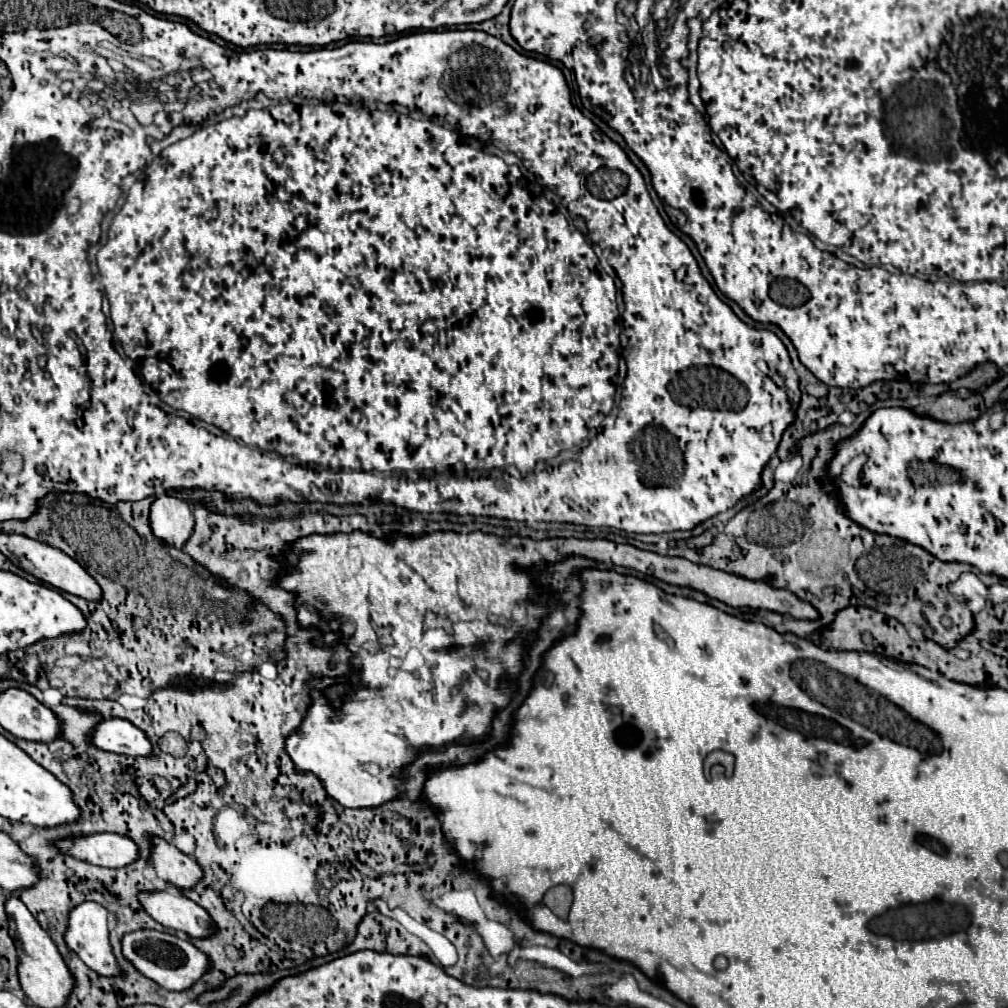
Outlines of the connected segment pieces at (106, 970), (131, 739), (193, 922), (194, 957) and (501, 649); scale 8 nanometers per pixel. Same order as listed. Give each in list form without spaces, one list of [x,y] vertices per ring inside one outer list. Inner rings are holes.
[[[83,901],[83,903],[75,905],[75,907],[71,907],[71,911],[67,913],[65,943],[67,943],[67,947],[73,953],[77,953],[77,957],[87,967],[91,967],[93,971],[97,971],[99,975],[111,977],[111,975],[117,975],[119,969],[117,969],[115,957],[113,957],[113,951],[111,951],[111,945],[109,945],[109,927],[107,927],[107,921],[109,921],[109,913],[99,903]]]
[[[113,717],[101,719],[91,731],[91,745],[99,747],[101,751],[123,753],[123,755],[149,755],[151,743],[141,729],[133,723]]]
[[[139,891],[139,905],[157,923],[175,931],[185,931],[191,937],[207,937],[211,933],[209,913],[179,891]]]
[[[139,929],[123,935],[121,951],[125,959],[131,961],[141,975],[153,979],[155,983],[159,983],[163,989],[169,991],[183,991],[191,987],[209,967],[207,955],[201,953],[195,945],[191,945],[189,941],[181,941],[171,933],[161,933],[153,929]]]
[[[355,531],[355,535],[307,535],[303,539],[295,539],[293,545],[289,545],[289,549],[285,553],[275,555],[275,559],[279,559],[283,571],[279,571],[279,583],[283,583],[283,587],[287,587],[287,591],[295,593],[295,613],[297,613],[297,625],[299,629],[311,629],[315,627],[317,631],[321,631],[319,639],[315,639],[313,643],[319,647],[335,647],[335,645],[345,645],[351,651],[351,659],[349,659],[349,675],[343,677],[311,677],[307,681],[309,687],[309,697],[311,697],[311,705],[307,707],[299,727],[285,739],[285,751],[293,761],[295,771],[299,773],[313,773],[325,787],[325,791],[337,799],[341,805],[345,807],[377,807],[389,799],[393,799],[399,791],[401,781],[395,779],[393,775],[405,765],[411,763],[417,749],[423,745],[431,745],[431,747],[441,747],[449,741],[455,741],[459,737],[463,739],[471,739],[471,737],[483,737],[489,731],[491,725],[491,717],[495,715],[497,709],[503,709],[509,701],[509,693],[507,691],[497,691],[497,679],[501,675],[517,675],[521,669],[521,635],[529,629],[535,629],[541,621],[541,617],[545,617],[549,613],[547,605],[529,605],[525,603],[525,599],[529,595],[535,593],[535,589],[531,587],[531,581],[535,575],[523,573],[519,569],[513,569],[513,563],[517,565],[541,565],[543,561],[547,561],[545,555],[537,553],[535,543],[531,539],[525,537],[497,537],[491,533],[483,533],[483,531],[473,531],[473,533],[455,533],[455,531],[433,531],[433,533],[425,533],[421,537],[411,537],[411,535],[401,535],[401,533],[389,533],[385,537],[375,537],[373,533],[363,533],[363,531]],[[351,623],[355,627],[353,633],[345,633],[343,625]],[[449,645],[461,645],[459,649],[447,651]],[[411,651],[417,651],[421,655],[421,661],[415,661],[411,665],[411,659],[407,659],[407,655]],[[333,685],[343,685],[347,687],[347,693],[341,695],[343,703],[339,707],[335,707],[331,703],[331,699],[325,695],[325,691]]]

